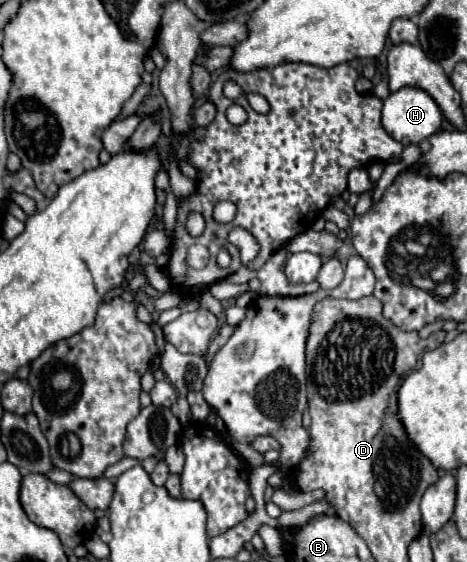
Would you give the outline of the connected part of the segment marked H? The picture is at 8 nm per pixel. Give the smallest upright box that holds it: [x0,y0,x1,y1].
[382,88,442,144]

